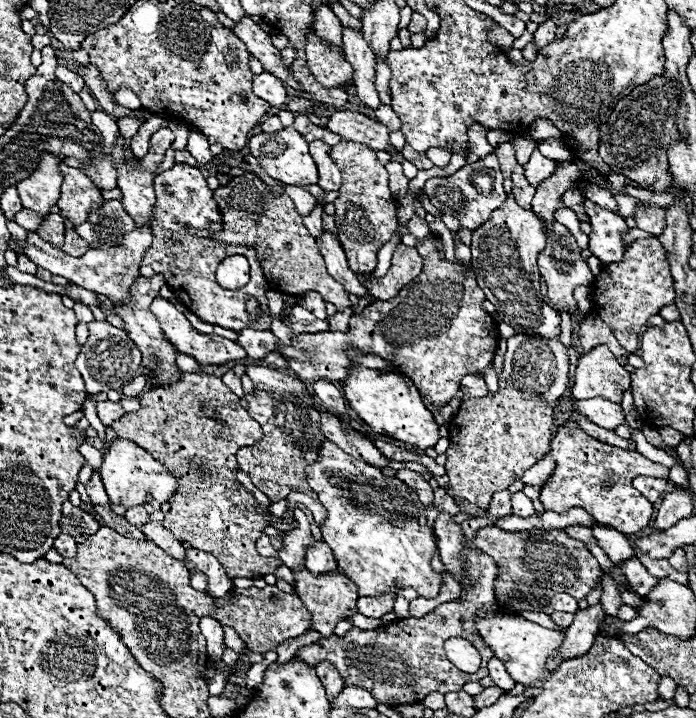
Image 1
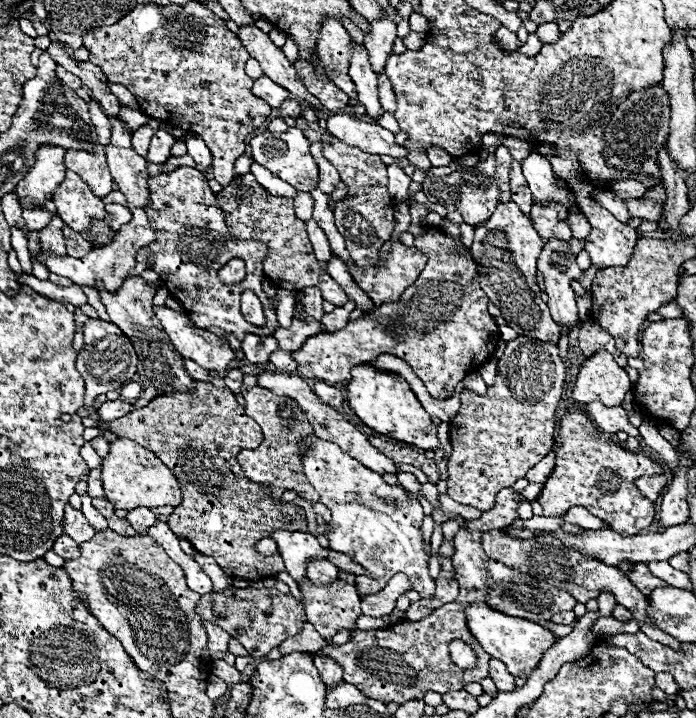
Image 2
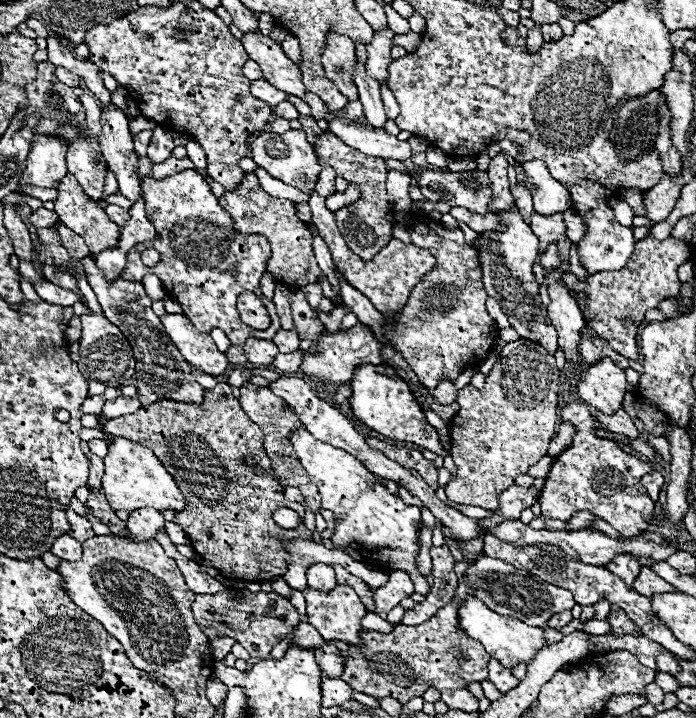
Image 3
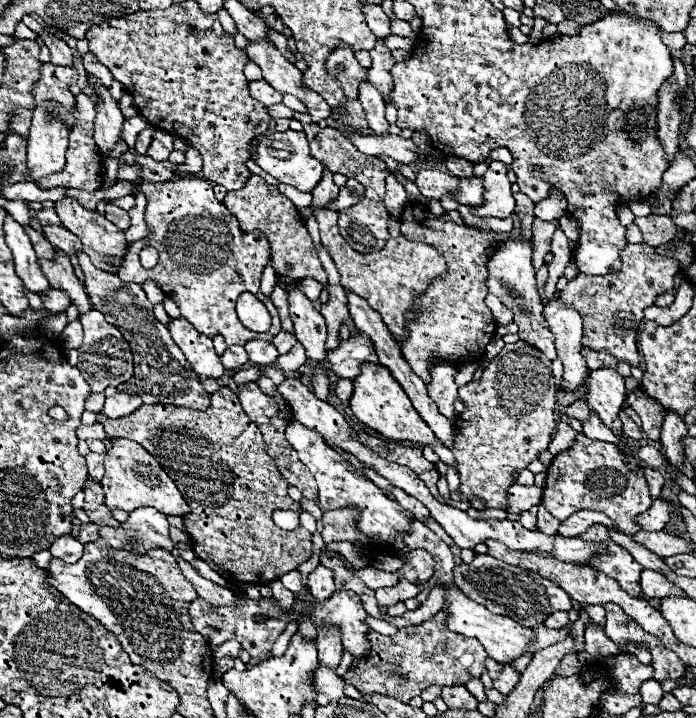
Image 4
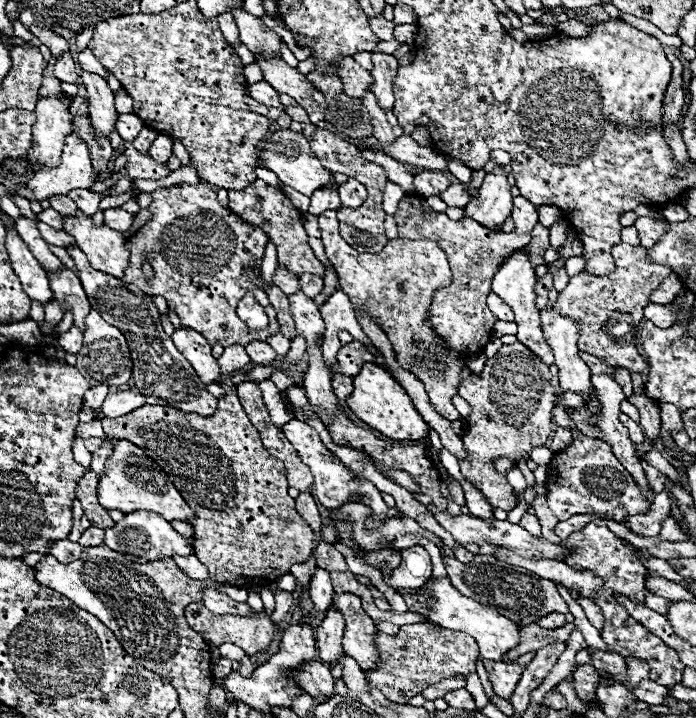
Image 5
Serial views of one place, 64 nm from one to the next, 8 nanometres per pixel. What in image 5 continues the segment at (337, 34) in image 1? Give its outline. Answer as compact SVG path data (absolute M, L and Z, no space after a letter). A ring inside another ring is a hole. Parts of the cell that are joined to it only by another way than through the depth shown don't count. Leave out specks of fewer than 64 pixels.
M340 56L334 62L330 62L338 70L338 78L344 84L344 92L352 98L362 98L364 92L372 86L372 76L368 70L364 70L352 56Z

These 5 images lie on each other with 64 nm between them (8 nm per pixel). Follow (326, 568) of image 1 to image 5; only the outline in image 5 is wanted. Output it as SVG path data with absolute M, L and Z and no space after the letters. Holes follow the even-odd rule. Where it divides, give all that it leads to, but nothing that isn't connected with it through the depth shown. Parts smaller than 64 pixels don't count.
M318 568L310 580L310 598L314 602L314 608L324 614L324 610L328 610L328 606L332 602L332 596L334 596L334 588L330 582L330 574L326 570Z

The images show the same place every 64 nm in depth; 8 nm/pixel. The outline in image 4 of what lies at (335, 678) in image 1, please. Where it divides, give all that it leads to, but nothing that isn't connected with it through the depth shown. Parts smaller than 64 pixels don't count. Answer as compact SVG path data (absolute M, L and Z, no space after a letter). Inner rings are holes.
M322 628L318 630L318 640L316 640L316 648L318 648L318 660L324 668L336 670L342 658L342 644L340 644L340 632L338 628Z

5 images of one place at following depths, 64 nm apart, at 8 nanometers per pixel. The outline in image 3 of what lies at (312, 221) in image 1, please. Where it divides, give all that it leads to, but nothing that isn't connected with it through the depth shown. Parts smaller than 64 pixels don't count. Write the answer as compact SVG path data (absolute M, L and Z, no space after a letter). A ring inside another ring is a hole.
M312 230L312 242L314 242L314 254L316 254L316 260L318 260L318 266L328 276L328 280L332 282L332 286L338 290L338 278L334 274L334 262L332 262L330 250L328 250L324 238L316 230Z

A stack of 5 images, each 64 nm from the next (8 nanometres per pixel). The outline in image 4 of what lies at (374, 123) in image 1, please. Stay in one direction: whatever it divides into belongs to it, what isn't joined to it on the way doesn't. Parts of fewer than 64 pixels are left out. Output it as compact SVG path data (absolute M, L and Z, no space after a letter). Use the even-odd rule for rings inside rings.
M350 132L344 136L366 156L378 156L378 158L390 156L402 164L416 162L418 158L418 152L410 138L400 138L396 134L376 136L376 134L360 134L360 132Z

